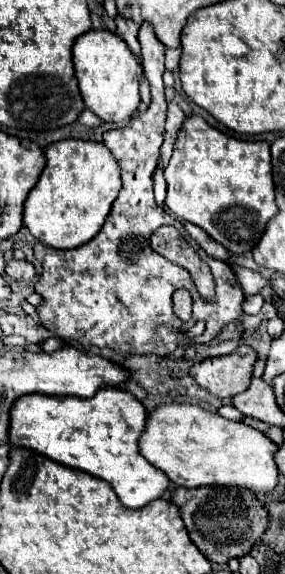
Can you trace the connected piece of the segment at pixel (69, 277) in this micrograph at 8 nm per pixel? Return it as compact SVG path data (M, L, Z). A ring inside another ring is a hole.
M142 25L140 33L138 33L138 41L142 47L142 67L144 73L150 81L150 93L152 93L152 101L148 105L148 109L144 113L140 113L136 119L130 121L128 127L124 129L114 129L114 131L106 131L104 133L104 145L112 151L112 155L116 157L118 165L120 165L120 173L122 173L122 189L112 205L112 211L104 223L104 227L100 229L100 233L90 239L88 243L84 243L82 247L76 249L52 249L44 243L36 243L34 245L34 257L42 263L42 275L36 283L36 293L40 293L44 297L44 303L38 307L38 315L42 325L56 337L60 339L74 339L78 341L82 347L108 347L114 349L118 353L138 353L138 355L158 355L158 357L166 357L172 351L176 351L178 347L184 345L200 345L200 343L210 343L228 323L238 321L244 311L242 311L242 303L244 303L244 291L232 271L232 267L226 261L218 261L212 259L210 255L206 255L206 251L188 235L184 233L186 241L194 247L196 253L200 253L200 257L210 265L214 279L216 279L216 299L212 303L204 303L200 299L200 295L196 293L196 287L190 279L190 273L182 267L178 267L176 263L164 259L162 255L158 255L152 247L150 247L150 235L162 227L162 225L178 225L176 219L170 217L168 211L160 209L154 201L152 195L152 173L158 165L158 157L160 157L160 147L164 141L164 123L166 123L166 99L164 99L164 83L162 83L162 75L164 75L164 51L166 47L156 39L154 31L150 29L150 25ZM176 289L186 289L192 295L194 307L192 307L192 319L188 323L182 323L174 311L172 311L172 303L170 297ZM196 321L204 321L206 329L200 337L194 339L180 339L180 335L176 333L178 329L188 329L192 327Z

